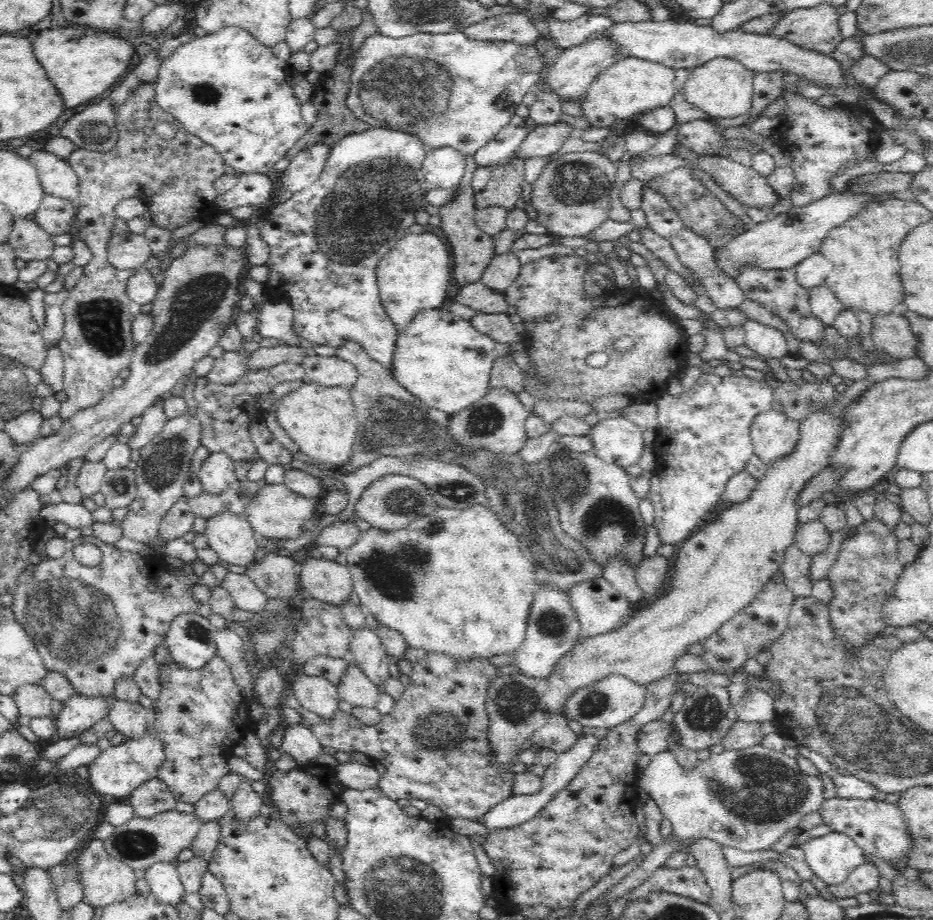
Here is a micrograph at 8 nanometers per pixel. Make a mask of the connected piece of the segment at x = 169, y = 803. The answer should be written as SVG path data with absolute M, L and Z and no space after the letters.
M158 778L142 784L130 794L130 805L135 809L135 816L140 818L175 810L178 802L170 788Z

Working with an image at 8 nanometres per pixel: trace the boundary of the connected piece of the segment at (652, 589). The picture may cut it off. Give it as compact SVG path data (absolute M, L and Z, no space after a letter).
M655 554L646 557L635 567L636 583L644 591L644 594L659 596L658 592L662 590L662 586L666 582L666 574L670 570L670 563L671 560Z

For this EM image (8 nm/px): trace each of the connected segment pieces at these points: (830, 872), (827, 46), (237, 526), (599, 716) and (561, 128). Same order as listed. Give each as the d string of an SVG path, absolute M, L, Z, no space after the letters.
M832 831L827 835L810 839L803 844L804 860L814 872L813 875L818 876L826 885L843 884L848 876L857 870L862 864L865 864L865 852L858 846L847 834Z
M830 2L814 8L796 8L784 13L776 22L772 35L789 40L805 50L830 55L845 39L838 25L840 16Z
M228 511L218 513L207 519L204 534L209 547L228 564L247 567L254 562L254 554L259 547L258 536L248 524L246 515L238 516Z
M610 675L594 684L579 688L564 704L563 711L566 718L578 721L587 731L602 733L618 724L630 720L646 702L645 685L636 684L636 681L622 675Z
M563 121L549 125L537 125L527 134L514 156L524 159L533 156L551 156L564 146L564 142L571 135L575 136L575 129Z

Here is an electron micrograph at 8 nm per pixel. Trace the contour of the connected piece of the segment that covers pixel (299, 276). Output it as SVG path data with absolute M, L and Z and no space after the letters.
M370 128L364 132L350 134L339 140L330 148L330 156L326 160L320 178L308 188L293 193L292 197L283 203L273 202L268 210L266 221L261 221L259 227L264 242L269 247L269 260L265 266L270 270L270 279L264 289L270 297L277 301L286 302L293 308L294 330L301 339L313 344L324 344L338 348L341 344L354 341L364 347L372 359L377 360L387 371L392 372L392 362L394 362L394 352L396 352L396 341L399 331L392 320L388 317L383 306L383 301L379 296L376 270L378 264L384 256L391 252L399 240L402 240L412 224L416 224L416 212L423 210L423 201L426 192L431 188L426 184L424 171L422 171L423 160L428 148L415 134L408 134L403 130L392 128Z

